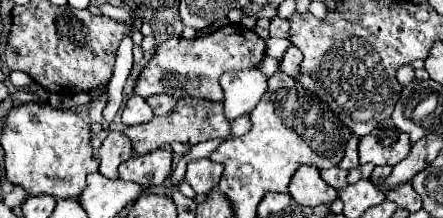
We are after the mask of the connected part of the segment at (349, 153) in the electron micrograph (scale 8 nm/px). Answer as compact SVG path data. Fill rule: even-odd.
M355 135L347 141L347 147L345 147L345 157L343 157L343 159L341 159L341 163L339 163L339 167L341 167L341 169L353 169L353 167L359 167L357 141L359 141L359 137L355 137Z

